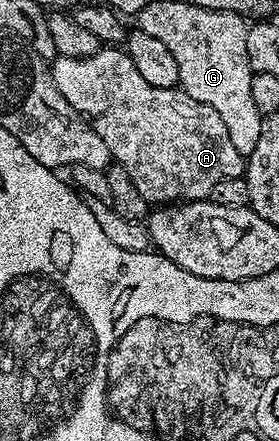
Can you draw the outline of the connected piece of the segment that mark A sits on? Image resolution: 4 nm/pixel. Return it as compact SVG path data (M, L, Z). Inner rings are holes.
M106 45L92 57L84 57L83 59L59 55L50 63L50 76L56 89L60 89L60 93L64 93L64 101L68 101L68 105L72 105L72 109L76 109L82 114L90 126L96 129L96 133L100 133L104 145L108 145L111 160L117 166L124 168L128 177L132 177L132 185L136 185L140 197L144 197L147 204L174 205L179 201L202 201L212 193L212 188L219 181L224 181L228 177L243 177L244 157L240 153L236 153L236 145L232 145L232 140L228 138L228 128L224 125L224 121L220 121L220 113L216 113L216 109L212 109L212 105L204 105L204 101L196 101L196 97L188 97L188 93L184 93L178 87L156 89L156 85L148 85L148 81L144 81L144 77L140 77L136 65L132 65L132 57L126 54L125 50L114 45Z

